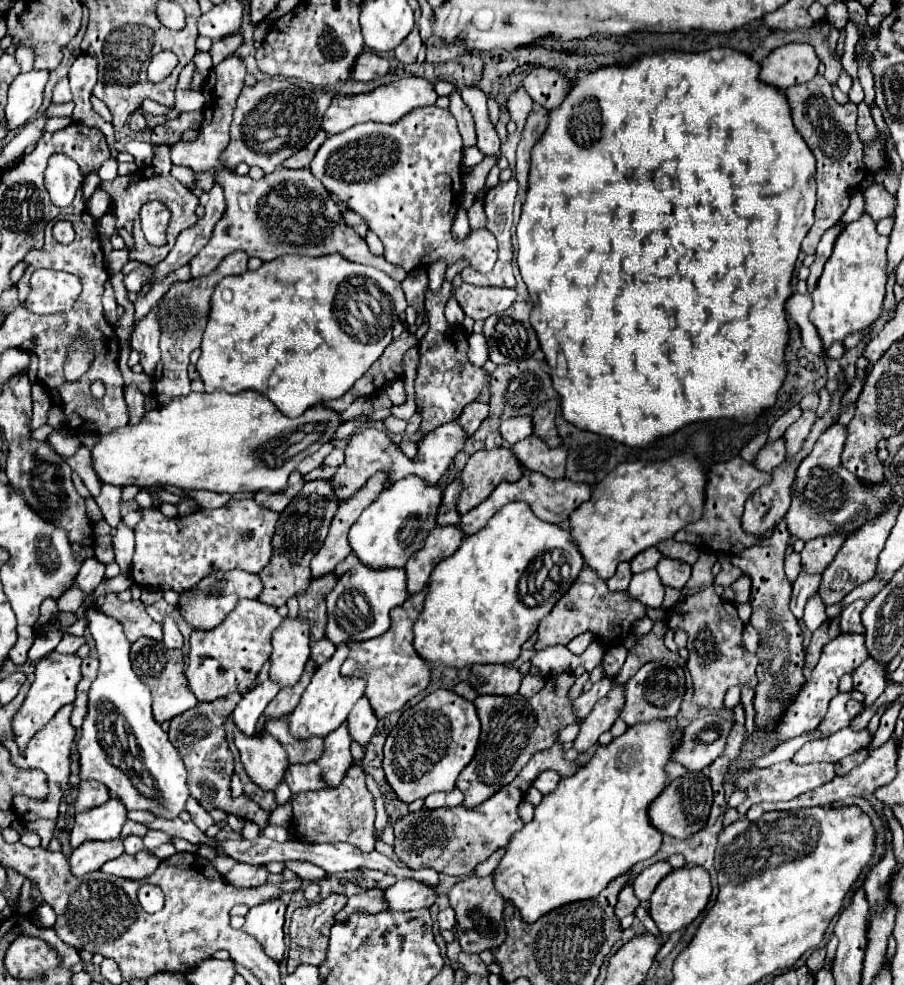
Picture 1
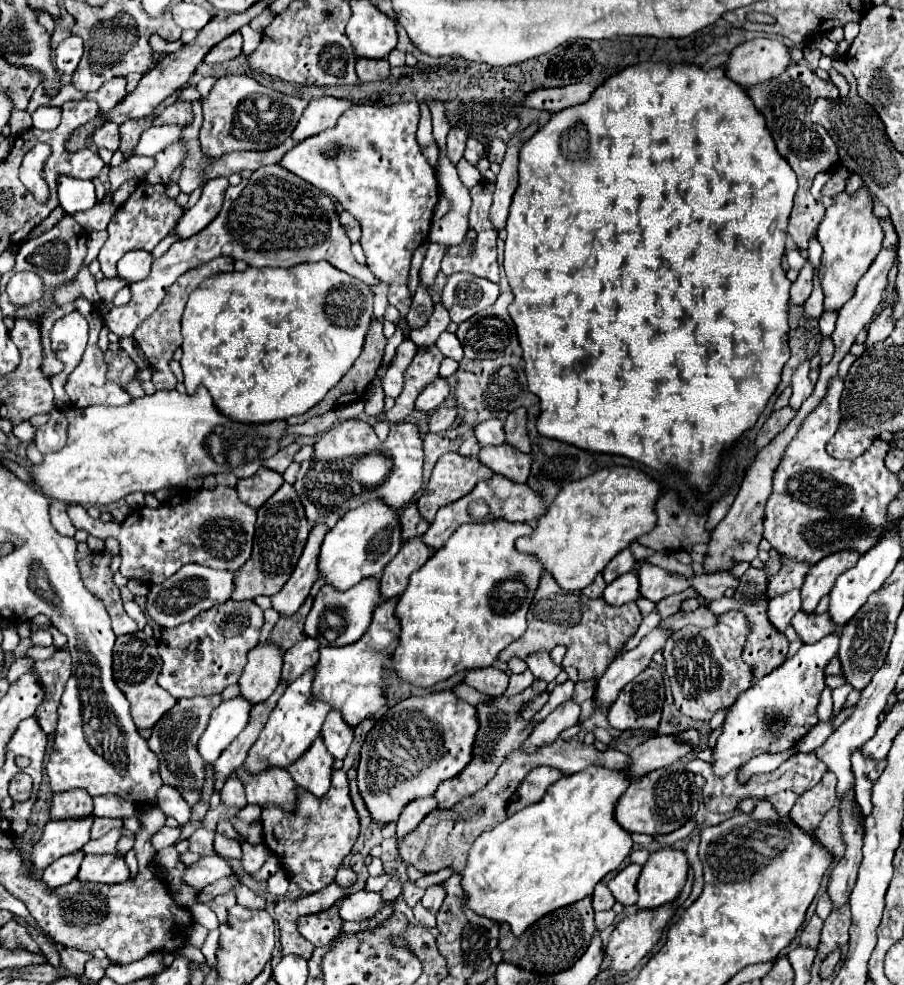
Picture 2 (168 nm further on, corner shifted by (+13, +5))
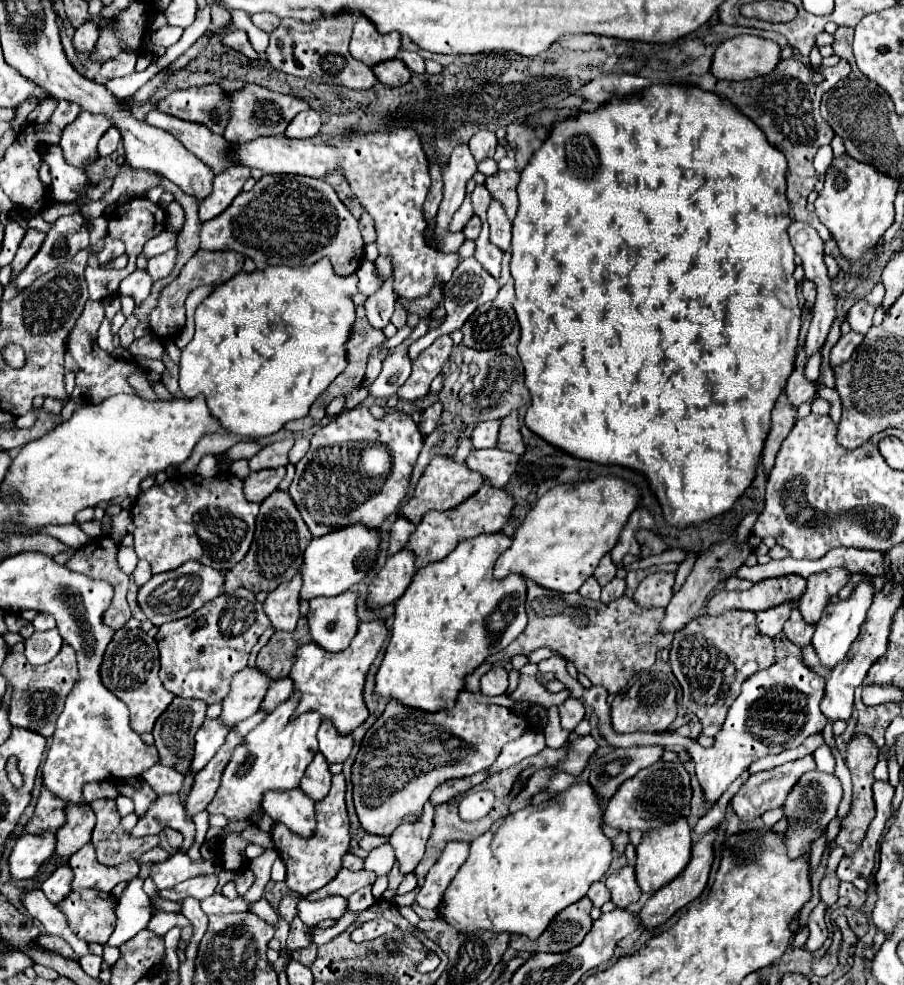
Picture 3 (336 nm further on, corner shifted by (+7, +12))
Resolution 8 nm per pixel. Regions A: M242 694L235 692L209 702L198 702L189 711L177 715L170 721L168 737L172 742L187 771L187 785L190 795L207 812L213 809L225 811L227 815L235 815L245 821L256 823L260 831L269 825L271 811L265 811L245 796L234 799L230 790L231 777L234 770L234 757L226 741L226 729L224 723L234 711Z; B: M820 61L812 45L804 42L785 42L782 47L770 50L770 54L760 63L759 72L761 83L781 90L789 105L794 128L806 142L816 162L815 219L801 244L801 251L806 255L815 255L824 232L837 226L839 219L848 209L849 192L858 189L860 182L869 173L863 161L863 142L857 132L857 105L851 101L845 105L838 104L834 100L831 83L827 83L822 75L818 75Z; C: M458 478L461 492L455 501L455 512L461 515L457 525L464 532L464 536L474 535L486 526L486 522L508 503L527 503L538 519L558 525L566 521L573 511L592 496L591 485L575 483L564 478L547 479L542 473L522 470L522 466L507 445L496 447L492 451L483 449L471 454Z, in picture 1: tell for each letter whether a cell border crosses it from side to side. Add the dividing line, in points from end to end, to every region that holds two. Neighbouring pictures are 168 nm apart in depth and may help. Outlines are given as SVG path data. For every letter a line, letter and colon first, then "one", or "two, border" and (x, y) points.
A: one
B: two, border (817, 74), (806, 82), (780, 89)
C: two, border (523, 470), (516, 480), (500, 482), (486, 498), (461, 515)

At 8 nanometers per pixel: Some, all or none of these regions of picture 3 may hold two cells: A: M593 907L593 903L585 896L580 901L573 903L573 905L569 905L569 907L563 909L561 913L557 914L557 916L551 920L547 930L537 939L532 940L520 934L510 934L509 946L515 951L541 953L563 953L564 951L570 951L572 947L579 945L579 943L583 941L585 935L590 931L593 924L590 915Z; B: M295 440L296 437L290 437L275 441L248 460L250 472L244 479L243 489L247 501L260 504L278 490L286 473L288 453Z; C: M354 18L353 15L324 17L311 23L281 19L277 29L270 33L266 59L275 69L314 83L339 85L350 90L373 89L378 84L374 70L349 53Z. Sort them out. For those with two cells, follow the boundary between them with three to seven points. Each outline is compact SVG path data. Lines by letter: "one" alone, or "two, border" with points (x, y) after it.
A: one
B: two, border (285, 466), (262, 468), (250, 472)
C: one

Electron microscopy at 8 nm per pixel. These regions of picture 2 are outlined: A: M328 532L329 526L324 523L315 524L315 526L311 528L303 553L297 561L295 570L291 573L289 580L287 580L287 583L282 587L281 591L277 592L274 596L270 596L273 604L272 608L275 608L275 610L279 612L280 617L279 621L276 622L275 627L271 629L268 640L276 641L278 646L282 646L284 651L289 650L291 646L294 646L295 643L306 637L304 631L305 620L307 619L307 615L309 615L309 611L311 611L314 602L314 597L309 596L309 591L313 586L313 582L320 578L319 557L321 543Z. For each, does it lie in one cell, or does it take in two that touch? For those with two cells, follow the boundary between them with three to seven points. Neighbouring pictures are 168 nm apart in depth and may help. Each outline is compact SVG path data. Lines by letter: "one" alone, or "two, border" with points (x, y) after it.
A: two, border (308, 595), (292, 614), (280, 616)

